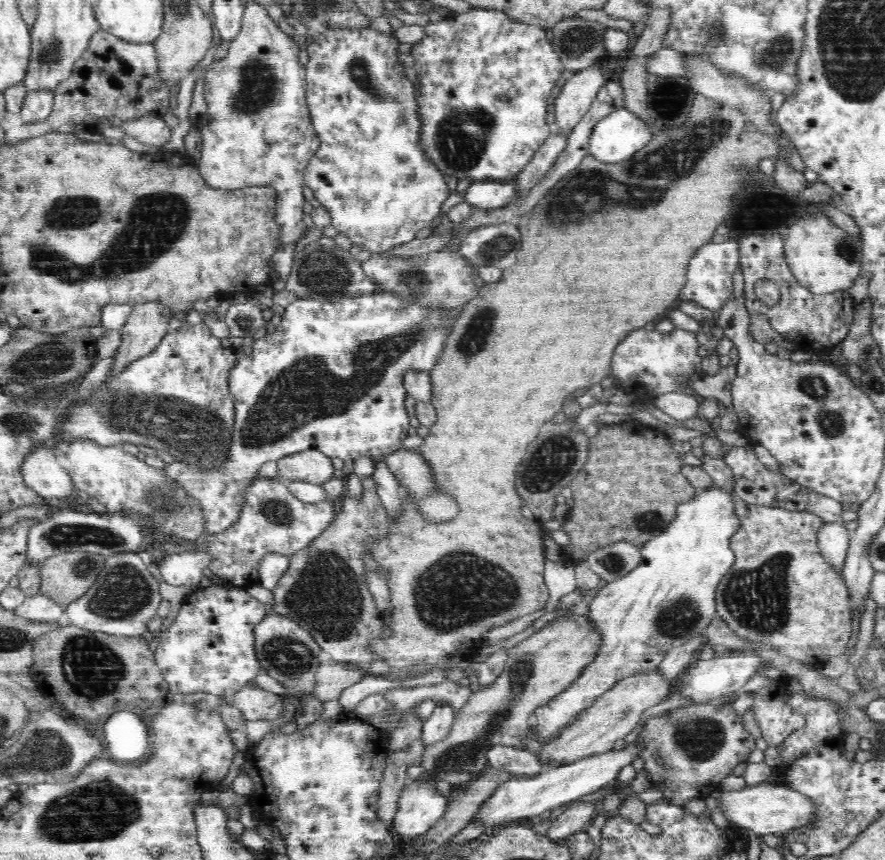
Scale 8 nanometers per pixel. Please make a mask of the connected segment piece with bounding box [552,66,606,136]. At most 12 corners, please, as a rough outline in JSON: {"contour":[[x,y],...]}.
{"contour":[[596,66],[574,72],[555,96],[552,132],[568,136],[606,78]]}

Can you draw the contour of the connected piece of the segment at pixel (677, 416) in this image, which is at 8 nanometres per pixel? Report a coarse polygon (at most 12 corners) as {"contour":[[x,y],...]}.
{"contour":[[670,392],[649,403],[678,422],[700,414],[687,392]]}

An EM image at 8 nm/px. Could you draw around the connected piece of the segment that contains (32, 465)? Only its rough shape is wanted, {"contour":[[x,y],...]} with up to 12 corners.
{"contour":[[50,448],[22,462],[24,484],[57,501],[77,490]]}

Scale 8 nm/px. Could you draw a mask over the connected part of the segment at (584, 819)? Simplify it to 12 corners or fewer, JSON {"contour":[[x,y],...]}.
{"contour":[[572,801],[546,838],[564,842],[595,818],[596,802]]}

